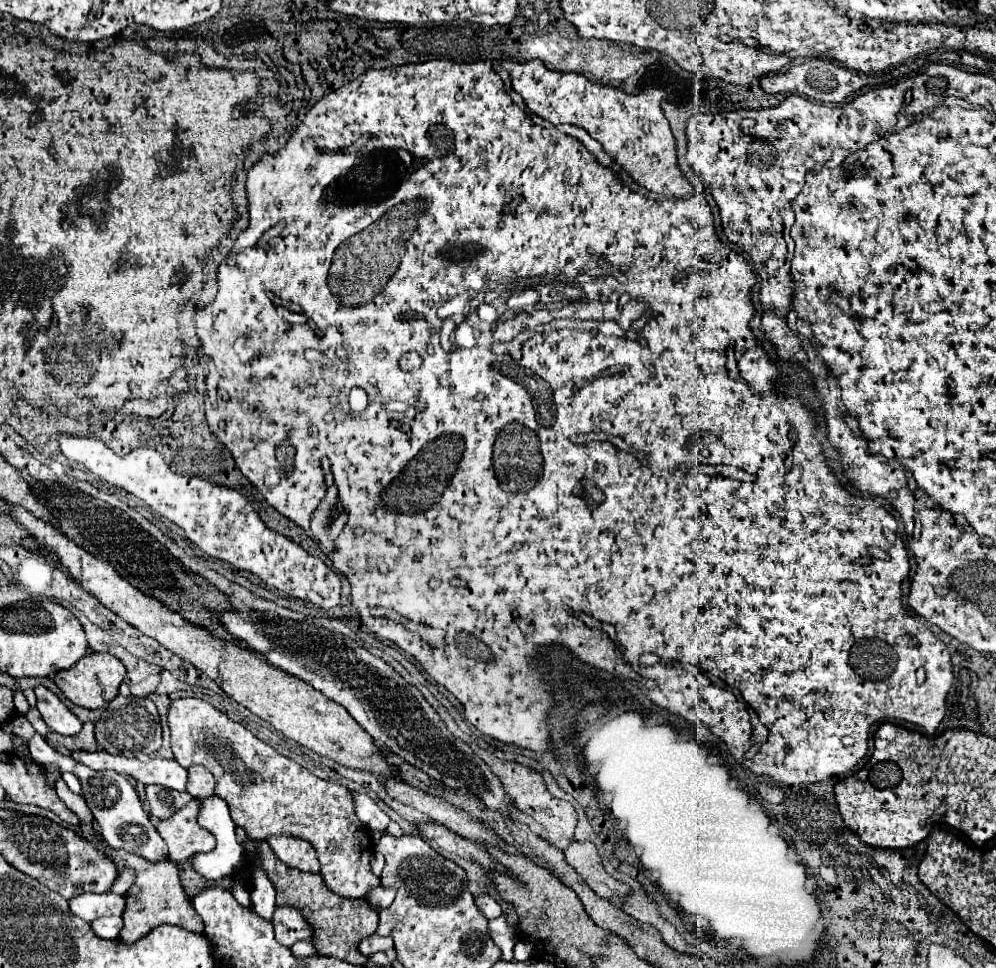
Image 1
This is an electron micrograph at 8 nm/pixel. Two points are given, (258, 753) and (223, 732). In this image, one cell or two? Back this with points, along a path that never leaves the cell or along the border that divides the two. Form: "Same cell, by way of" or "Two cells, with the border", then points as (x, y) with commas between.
Same cell, by way of (259, 747)

